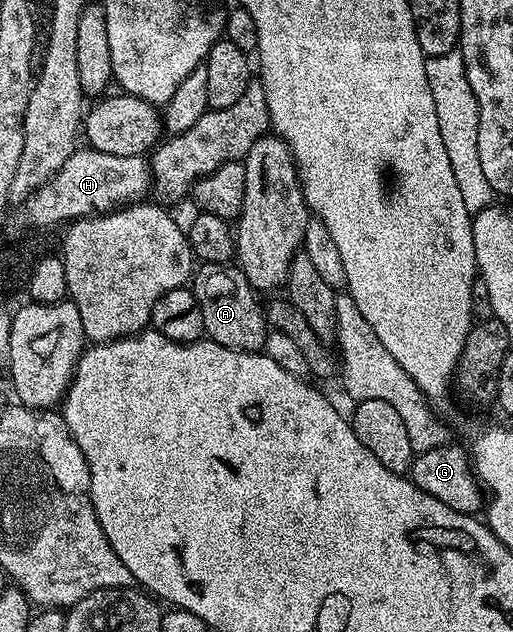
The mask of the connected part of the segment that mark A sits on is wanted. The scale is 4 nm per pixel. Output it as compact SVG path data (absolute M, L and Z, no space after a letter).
M201 264L191 277L191 287L203 310L203 330L208 339L237 351L262 351L269 331L256 291L240 267L233 264Z

